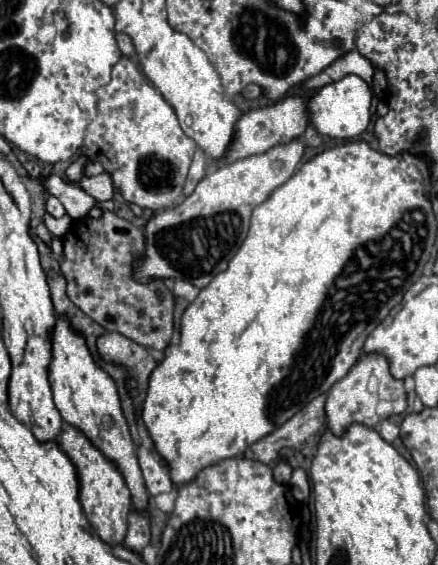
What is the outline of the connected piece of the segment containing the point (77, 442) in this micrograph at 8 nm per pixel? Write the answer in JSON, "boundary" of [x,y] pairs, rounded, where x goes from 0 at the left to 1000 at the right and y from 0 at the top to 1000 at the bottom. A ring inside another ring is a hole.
{"boundary":[[[164,752],[146,756],[142,773],[137,773],[137,791],[164,812],[164,819],[178,834],[183,887],[187,887],[201,922],[224,940],[233,958],[242,958],[251,965],[279,961],[283,947],[288,947],[288,919],[292,919],[297,894],[301,894],[301,876],[292,869],[283,841],[269,834],[269,827],[251,812],[237,809],[237,802],[228,795],[219,795],[205,784],[205,777],[183,759],[174,759]]]}

